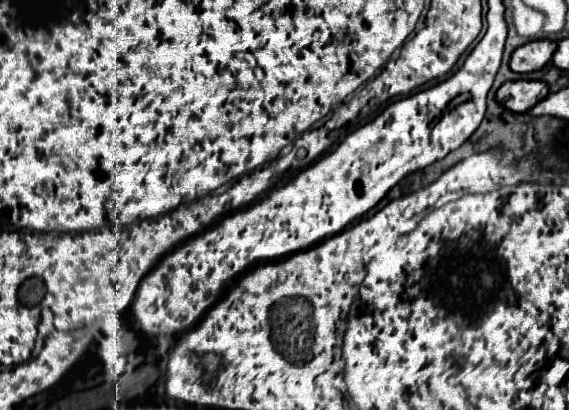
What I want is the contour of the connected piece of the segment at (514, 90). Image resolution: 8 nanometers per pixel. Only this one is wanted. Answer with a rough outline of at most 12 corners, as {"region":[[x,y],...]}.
{"region":[[512,80],[496,100],[512,112],[528,112],[550,88],[542,80]]}

